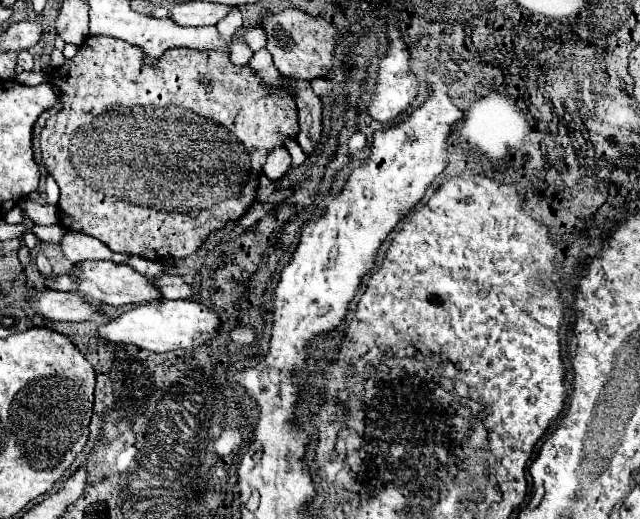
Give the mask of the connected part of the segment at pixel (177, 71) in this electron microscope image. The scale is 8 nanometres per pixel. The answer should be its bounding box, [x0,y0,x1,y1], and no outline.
[40,36,300,262]

